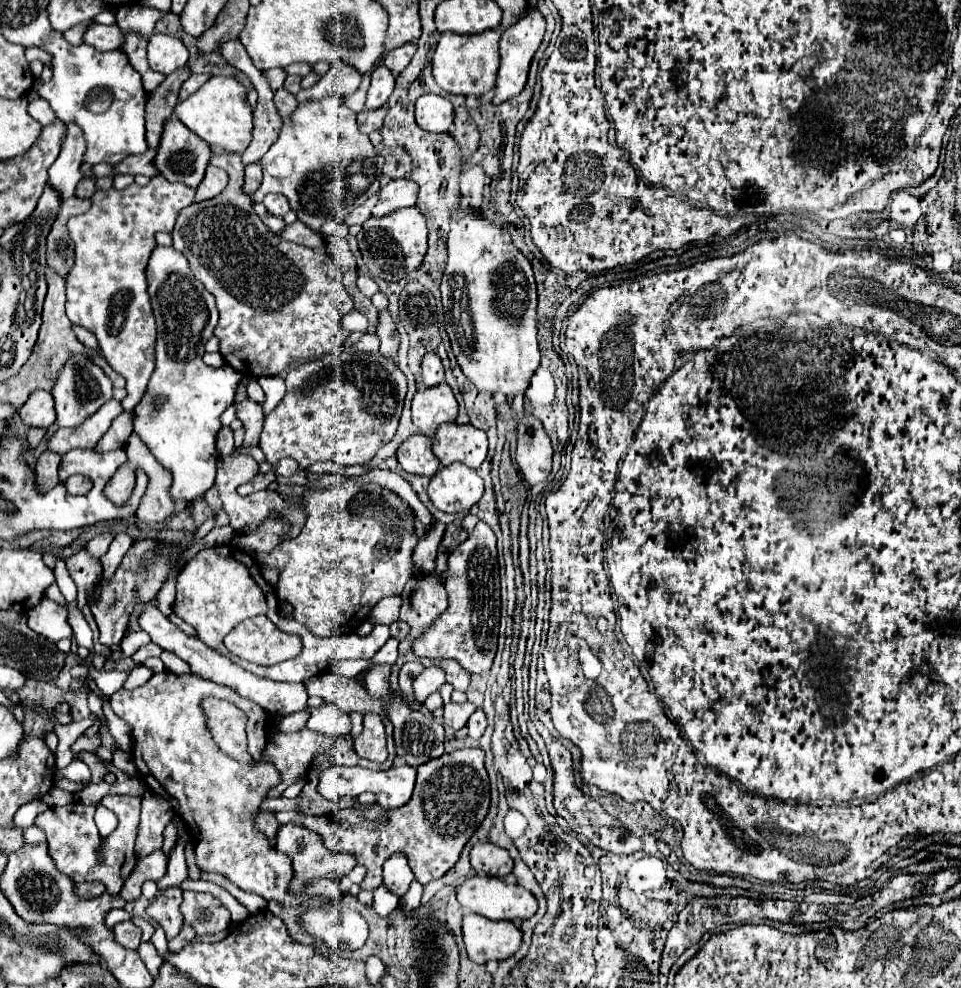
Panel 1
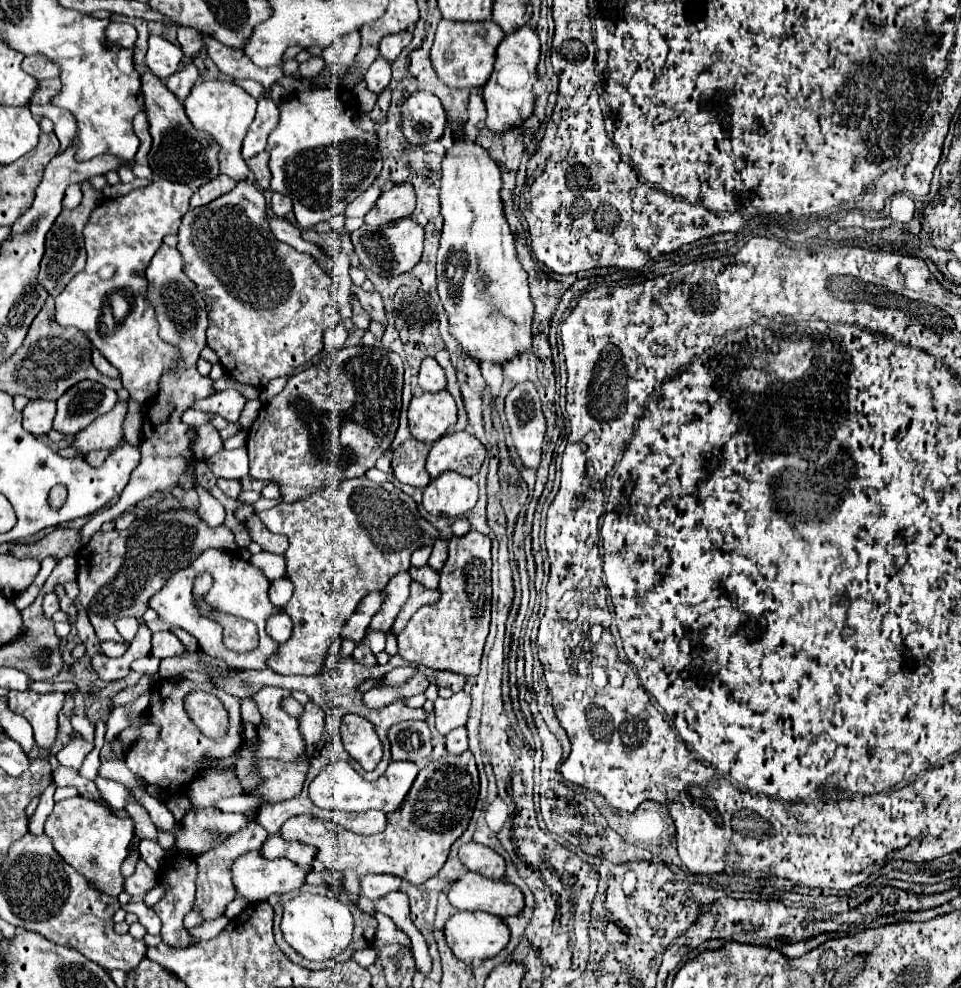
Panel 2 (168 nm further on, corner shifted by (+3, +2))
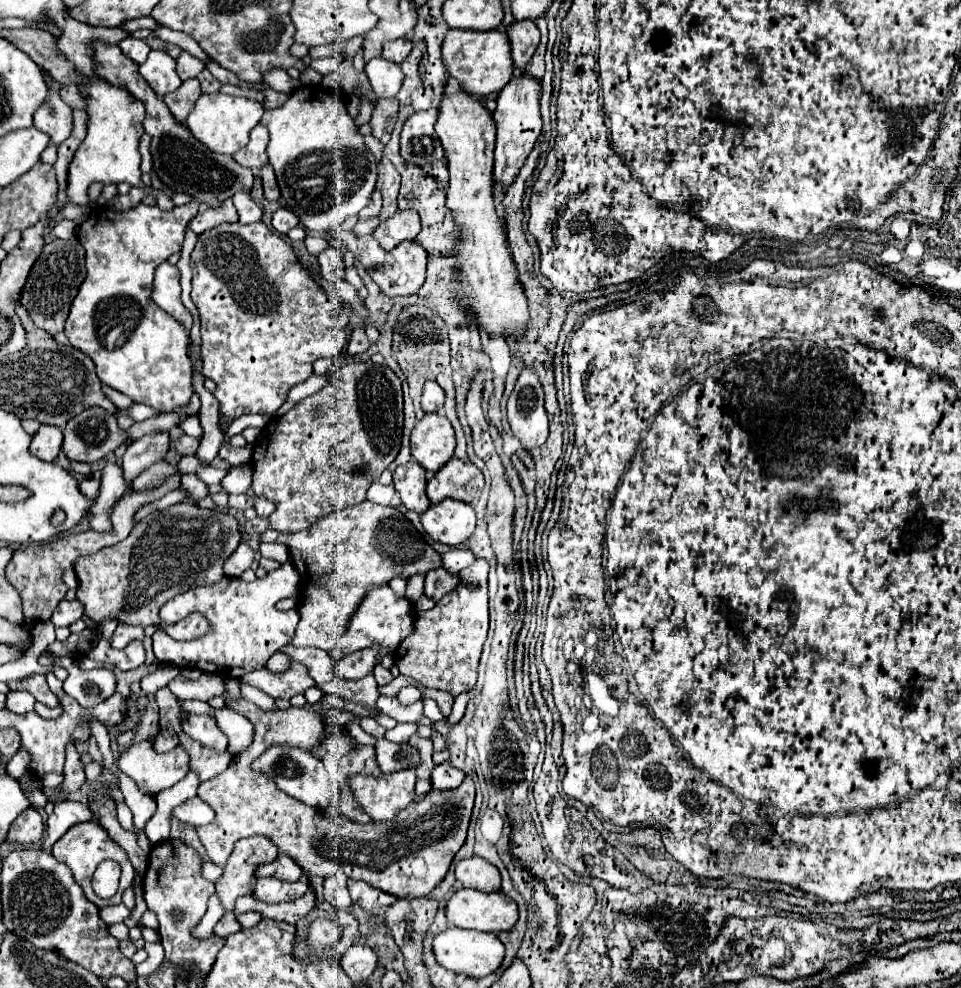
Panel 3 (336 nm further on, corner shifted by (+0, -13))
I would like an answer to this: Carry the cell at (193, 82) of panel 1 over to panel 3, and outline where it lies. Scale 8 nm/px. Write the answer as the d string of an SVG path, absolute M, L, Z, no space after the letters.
M191 78L191 80L185 80L179 90L167 94L163 100L165 104L169 106L169 110L173 112L173 116L179 120L179 122L185 122L185 118L189 116L189 112L193 110L197 98L201 96L201 88L199 88L199 80Z

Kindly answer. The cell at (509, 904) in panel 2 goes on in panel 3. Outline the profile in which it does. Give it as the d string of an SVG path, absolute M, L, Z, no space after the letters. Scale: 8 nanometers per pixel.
M457 890L447 902L449 926L499 934L511 930L519 918L517 902L503 892L483 894L479 890Z

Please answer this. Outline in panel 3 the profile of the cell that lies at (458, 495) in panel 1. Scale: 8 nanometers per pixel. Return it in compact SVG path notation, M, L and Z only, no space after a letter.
M445 498L421 514L421 524L433 540L457 546L473 534L475 510L467 502Z

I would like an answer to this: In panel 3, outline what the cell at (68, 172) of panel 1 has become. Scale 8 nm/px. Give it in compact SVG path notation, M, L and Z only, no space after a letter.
M59 82L49 84L49 96L45 104L35 112L35 128L49 134L53 144L61 144L71 136L73 116L71 108L59 98Z

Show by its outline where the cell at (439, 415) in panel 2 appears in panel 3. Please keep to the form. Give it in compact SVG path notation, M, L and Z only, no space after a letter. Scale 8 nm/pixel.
M425 414L411 432L411 456L429 472L439 470L455 450L455 430L447 416Z

